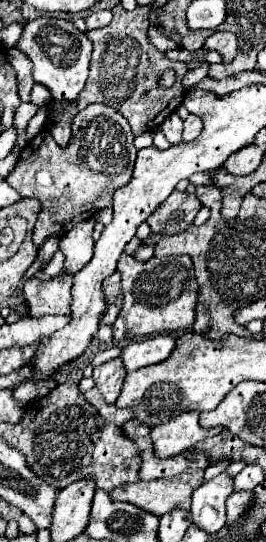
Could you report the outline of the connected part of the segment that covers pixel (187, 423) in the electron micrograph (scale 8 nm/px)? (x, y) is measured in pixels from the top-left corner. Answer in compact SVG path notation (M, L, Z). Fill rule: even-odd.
M189 411L181 413L179 417L171 419L169 423L161 423L151 429L151 441L155 449L155 457L173 457L179 455L185 449L191 449L197 441L217 435L223 429L221 427L211 427L203 429L199 425L199 411Z

